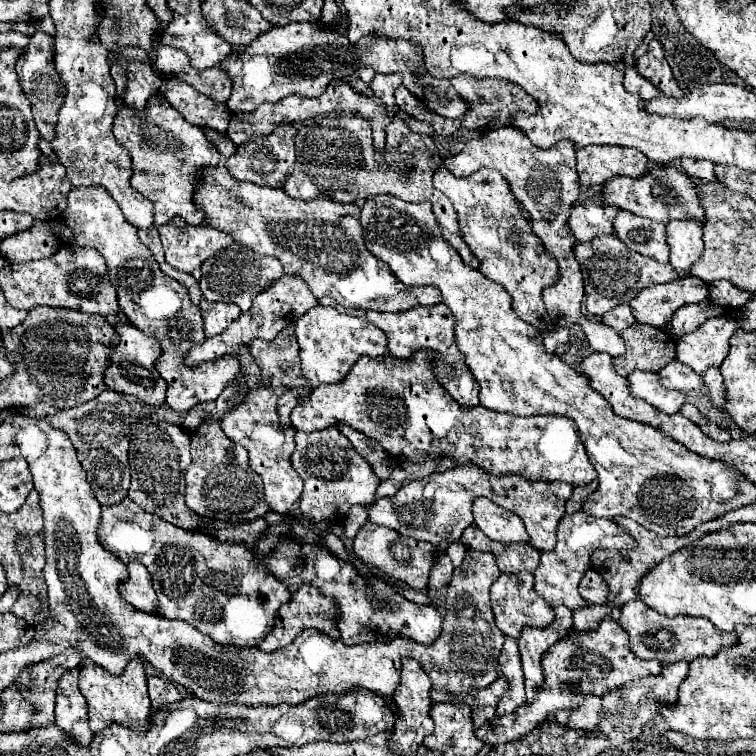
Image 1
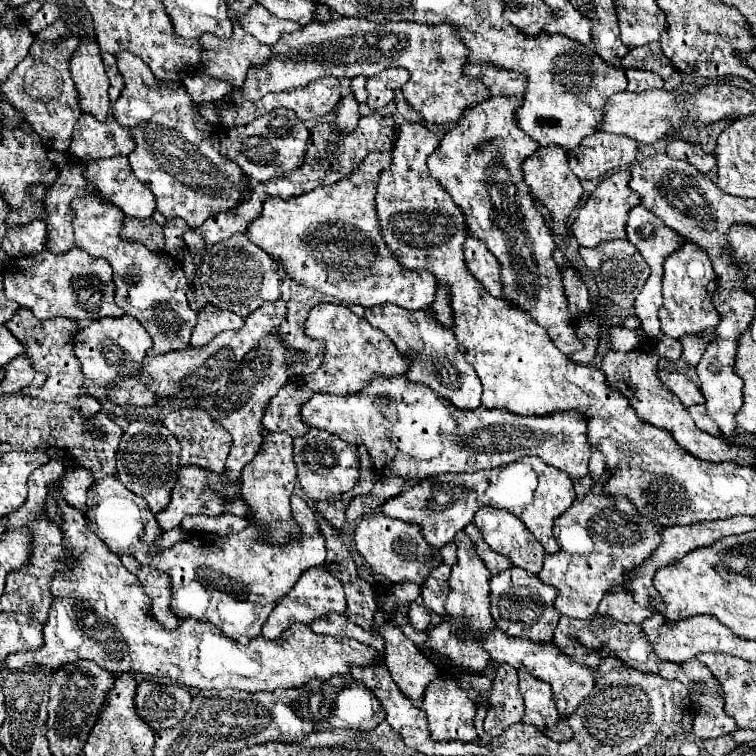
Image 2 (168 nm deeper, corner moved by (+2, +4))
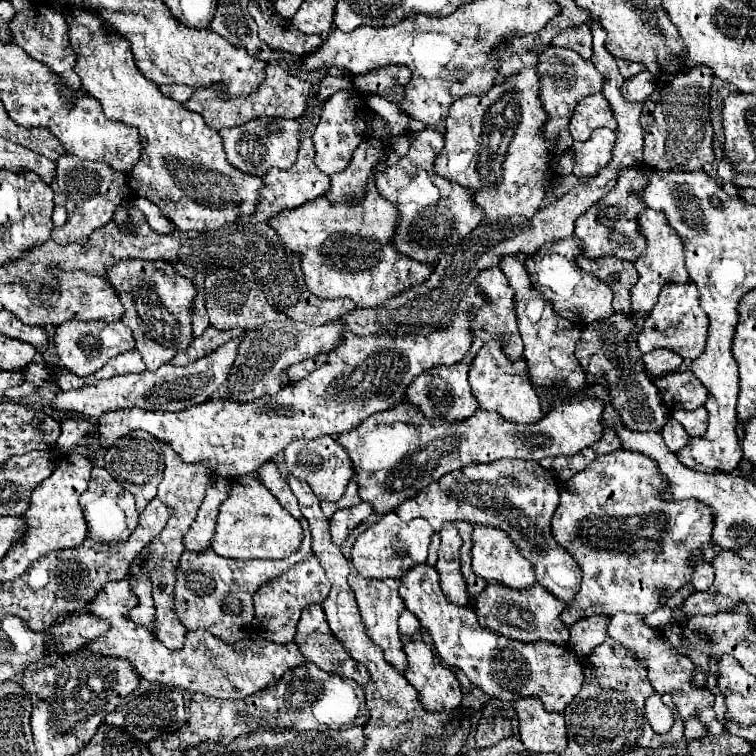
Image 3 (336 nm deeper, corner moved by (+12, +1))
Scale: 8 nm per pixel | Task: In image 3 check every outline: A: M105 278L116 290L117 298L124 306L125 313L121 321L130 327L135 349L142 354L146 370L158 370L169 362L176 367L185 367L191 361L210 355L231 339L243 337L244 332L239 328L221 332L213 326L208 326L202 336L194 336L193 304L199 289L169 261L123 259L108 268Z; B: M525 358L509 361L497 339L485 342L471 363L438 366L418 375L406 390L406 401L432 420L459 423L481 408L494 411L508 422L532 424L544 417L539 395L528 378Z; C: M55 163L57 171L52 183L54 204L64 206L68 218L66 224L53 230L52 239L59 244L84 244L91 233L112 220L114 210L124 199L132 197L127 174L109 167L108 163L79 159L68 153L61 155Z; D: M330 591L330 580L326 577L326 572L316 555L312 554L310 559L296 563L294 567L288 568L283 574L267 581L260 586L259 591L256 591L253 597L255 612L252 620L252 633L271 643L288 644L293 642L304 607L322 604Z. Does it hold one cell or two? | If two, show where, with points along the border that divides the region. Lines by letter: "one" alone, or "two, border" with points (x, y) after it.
A: two, border (195, 337), (185, 350), (175, 354), (168, 361)
B: two, border (471, 363), (467, 373), (467, 380), (471, 393), (480, 407)
C: one
D: one

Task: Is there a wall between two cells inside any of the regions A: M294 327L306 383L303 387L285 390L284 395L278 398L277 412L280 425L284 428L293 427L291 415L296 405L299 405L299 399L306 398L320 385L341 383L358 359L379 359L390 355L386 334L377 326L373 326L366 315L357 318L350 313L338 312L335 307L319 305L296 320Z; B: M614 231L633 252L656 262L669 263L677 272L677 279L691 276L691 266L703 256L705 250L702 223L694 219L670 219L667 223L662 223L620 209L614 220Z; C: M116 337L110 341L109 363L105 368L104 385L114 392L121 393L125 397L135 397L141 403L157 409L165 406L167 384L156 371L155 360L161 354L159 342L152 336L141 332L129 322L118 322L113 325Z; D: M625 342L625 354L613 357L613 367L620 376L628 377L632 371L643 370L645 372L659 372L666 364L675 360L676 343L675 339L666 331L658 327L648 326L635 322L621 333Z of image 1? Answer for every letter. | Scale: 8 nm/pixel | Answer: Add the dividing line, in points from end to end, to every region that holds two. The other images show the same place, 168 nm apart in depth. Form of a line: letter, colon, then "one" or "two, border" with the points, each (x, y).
A: one
B: two, border (666, 223), (665, 230), (669, 262)
C: one
D: one

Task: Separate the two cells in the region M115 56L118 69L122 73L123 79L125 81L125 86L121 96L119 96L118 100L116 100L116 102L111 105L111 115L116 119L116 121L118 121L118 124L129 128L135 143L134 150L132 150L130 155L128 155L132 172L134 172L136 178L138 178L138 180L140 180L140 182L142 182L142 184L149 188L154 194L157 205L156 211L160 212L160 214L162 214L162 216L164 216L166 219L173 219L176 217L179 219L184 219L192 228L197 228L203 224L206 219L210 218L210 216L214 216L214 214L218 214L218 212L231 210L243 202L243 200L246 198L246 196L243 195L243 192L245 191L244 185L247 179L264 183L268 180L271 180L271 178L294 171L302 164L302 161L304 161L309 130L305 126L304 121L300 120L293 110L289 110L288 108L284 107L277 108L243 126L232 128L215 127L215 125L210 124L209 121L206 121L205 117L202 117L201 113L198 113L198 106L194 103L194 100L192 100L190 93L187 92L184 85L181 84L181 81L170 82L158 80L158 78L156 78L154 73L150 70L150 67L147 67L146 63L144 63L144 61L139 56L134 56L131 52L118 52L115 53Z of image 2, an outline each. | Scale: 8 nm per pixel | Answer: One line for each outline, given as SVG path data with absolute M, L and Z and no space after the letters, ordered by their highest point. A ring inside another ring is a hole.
M131 52L115 53L117 66L124 79L124 89L118 100L111 105L111 115L118 124L129 128L135 148L128 155L132 172L155 196L156 211L166 219L184 219L192 228L197 228L206 219L218 212L235 208L246 198L243 195L247 176L232 160L221 155L219 127L198 113L198 106L181 81L158 80L146 63Z
M283 107L273 109L243 126L222 127L219 135L221 155L238 164L247 179L264 183L276 176L292 172L302 164L309 130L293 110Z

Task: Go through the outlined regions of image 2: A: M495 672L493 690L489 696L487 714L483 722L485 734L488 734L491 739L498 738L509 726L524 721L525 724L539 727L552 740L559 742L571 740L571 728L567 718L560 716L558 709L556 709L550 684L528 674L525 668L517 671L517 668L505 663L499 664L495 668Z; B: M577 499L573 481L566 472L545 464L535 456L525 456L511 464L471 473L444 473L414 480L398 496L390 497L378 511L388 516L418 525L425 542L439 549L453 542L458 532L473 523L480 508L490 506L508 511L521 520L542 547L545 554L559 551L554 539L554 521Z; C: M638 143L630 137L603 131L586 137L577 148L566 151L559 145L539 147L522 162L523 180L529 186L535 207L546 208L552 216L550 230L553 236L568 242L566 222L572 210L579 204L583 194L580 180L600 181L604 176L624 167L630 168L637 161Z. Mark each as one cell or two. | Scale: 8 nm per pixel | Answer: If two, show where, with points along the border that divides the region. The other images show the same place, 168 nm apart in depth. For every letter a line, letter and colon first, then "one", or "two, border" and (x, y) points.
A: two, border (517, 671), (518, 689), (524, 705), (522, 720)
B: one
C: two, border (567, 151), (568, 167), (580, 179)

